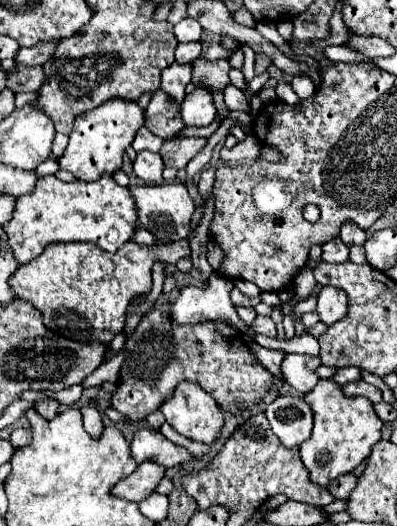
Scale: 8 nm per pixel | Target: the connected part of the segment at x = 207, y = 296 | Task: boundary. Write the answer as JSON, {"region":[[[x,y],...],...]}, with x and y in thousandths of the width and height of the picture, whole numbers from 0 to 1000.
{"region":[[[537,515],[516,549],[496,549],[496,546],[456,549],[446,572],[431,580],[426,603],[451,618],[496,614],[496,610],[582,614],[582,622],[617,635],[627,629],[627,618],[602,606],[592,580],[577,568],[582,549],[587,549],[587,534],[562,530],[547,515]]]}

